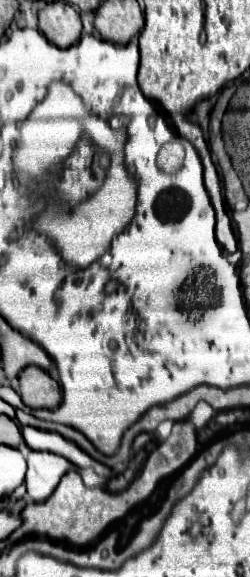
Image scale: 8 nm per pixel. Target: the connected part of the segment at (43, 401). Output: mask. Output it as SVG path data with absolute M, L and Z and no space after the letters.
M28 366L20 374L20 398L28 408L58 408L62 400L62 392L56 380L48 376L46 370L38 366Z

